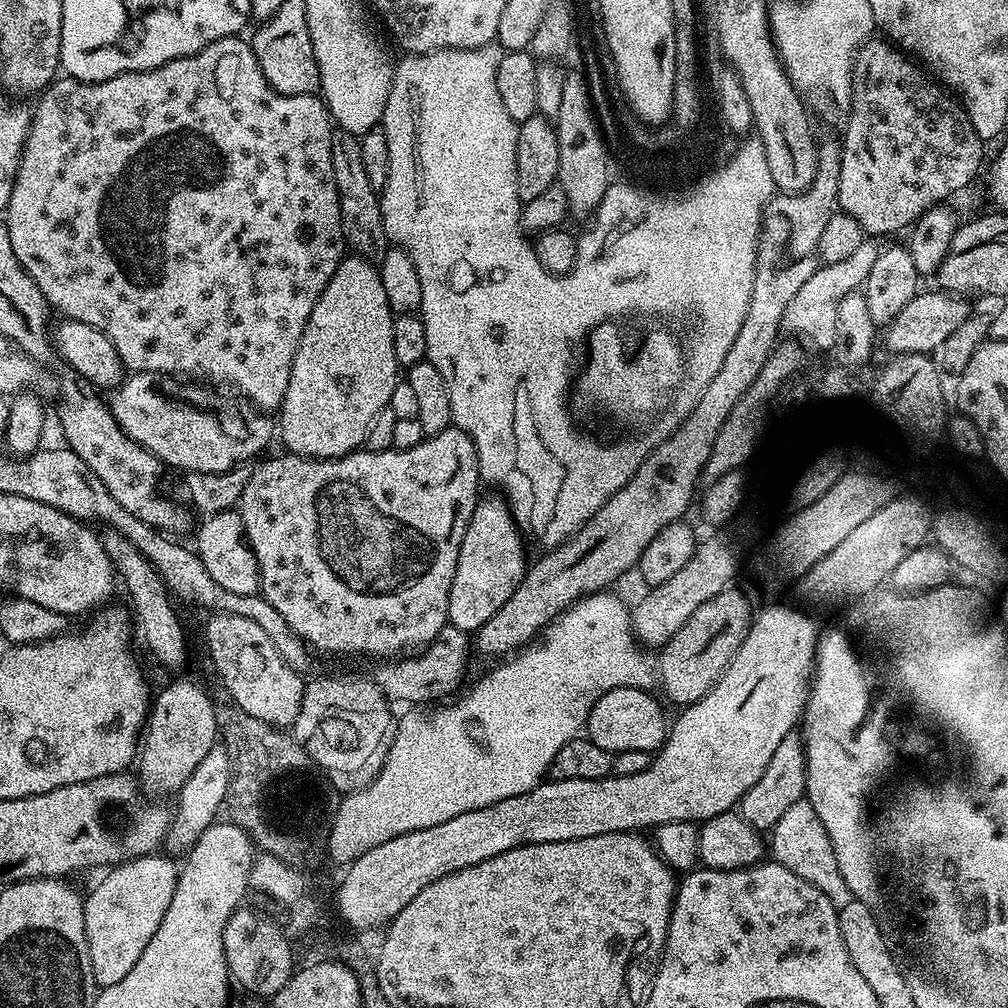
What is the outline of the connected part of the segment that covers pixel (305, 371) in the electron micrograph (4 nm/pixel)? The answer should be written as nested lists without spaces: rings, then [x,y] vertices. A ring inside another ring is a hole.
[[[357,254],[345,255],[344,259],[334,270],[334,274],[328,279],[328,285],[322,290],[318,302],[312,308],[310,318],[306,322],[306,330],[302,334],[302,342],[298,342],[298,350],[294,354],[294,362],[290,370],[290,382],[286,386],[284,401],[280,403],[278,409],[278,436],[284,439],[284,444],[289,453],[313,460],[336,460],[339,456],[349,456],[351,452],[357,451],[363,445],[370,422],[374,422],[374,414],[378,410],[388,407],[390,394],[394,394],[394,386],[398,382],[398,374],[401,375],[402,369],[394,358],[394,330],[392,321],[394,313],[390,302],[386,298],[386,290],[382,286],[380,269],[371,259],[365,259]]]

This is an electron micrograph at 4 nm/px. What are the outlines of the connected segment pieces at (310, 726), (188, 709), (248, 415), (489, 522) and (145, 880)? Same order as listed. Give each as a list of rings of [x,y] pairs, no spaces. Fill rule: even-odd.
[[[334,674],[332,676],[316,678],[313,681],[310,680],[305,685],[302,704],[299,707],[298,716],[295,718],[295,722],[292,725],[292,735],[295,740],[304,742],[307,753],[309,753],[320,769],[324,771],[325,776],[328,777],[335,791],[342,794],[360,791],[373,783],[376,776],[379,774],[385,759],[388,757],[389,747],[393,742],[394,734],[396,733],[396,725],[398,723],[397,715],[393,714],[390,707],[392,706],[387,696],[385,696],[384,692],[377,687],[375,681],[369,677],[366,679],[358,674]]]
[[[172,680],[160,693],[155,693],[150,704],[150,711],[146,721],[146,727],[142,733],[142,747],[138,752],[138,765],[140,764],[140,776],[138,783],[145,793],[168,792],[179,790],[194,774],[198,762],[210,754],[212,748],[218,744],[218,727],[215,722],[214,706],[211,704],[209,691],[203,683],[195,684],[192,680]]]
[[[134,372],[116,385],[111,393],[110,407],[120,429],[138,442],[138,446],[157,456],[161,465],[181,468],[184,474],[229,472],[248,462],[251,456],[259,457],[259,452],[271,442],[272,436],[274,440],[274,420],[251,403],[239,399],[227,400],[216,392],[219,391],[209,390],[196,382],[181,382],[170,376],[162,376],[159,372]]]
[[[499,495],[477,499],[476,509],[466,526],[466,534],[462,538],[462,546],[458,550],[458,566],[450,586],[450,606],[448,607],[448,624],[451,627],[469,634],[479,632],[480,628],[502,610],[506,598],[518,590],[526,571],[524,560],[525,537],[512,519],[512,512],[508,509],[508,501]]]
[[[168,854],[140,856],[136,860],[125,860],[111,869],[105,880],[96,884],[96,889],[84,900],[84,933],[90,950],[90,966],[94,970],[94,978],[100,988],[114,986],[114,982],[122,982],[130,970],[134,970],[134,962],[142,958],[142,950],[154,938],[158,926],[162,926],[162,918],[166,914],[166,906],[170,906],[170,898],[174,898],[178,864]]]

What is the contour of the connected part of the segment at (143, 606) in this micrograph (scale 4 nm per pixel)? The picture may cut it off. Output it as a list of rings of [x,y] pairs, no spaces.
[[[107,526],[101,527],[98,532],[100,545],[108,556],[109,562],[117,575],[122,578],[122,588],[128,591],[132,599],[130,612],[140,623],[140,632],[144,635],[144,644],[156,655],[156,660],[164,668],[180,668],[188,660],[188,640],[184,637],[184,628],[180,625],[180,616],[176,613],[177,605],[170,595],[168,587],[156,573],[156,567],[140,553],[138,546],[130,543],[130,538],[118,534],[118,530]]]

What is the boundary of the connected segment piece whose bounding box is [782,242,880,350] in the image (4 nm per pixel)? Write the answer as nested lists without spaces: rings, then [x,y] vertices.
[[[865,242],[845,258],[833,264],[821,263],[814,274],[810,274],[807,282],[800,287],[798,294],[790,306],[786,306],[786,314],[782,325],[785,333],[789,332],[793,341],[812,348],[834,349],[834,334],[838,334],[838,302],[846,298],[846,294],[863,289],[866,278],[874,266],[874,258],[878,258],[880,248],[875,243]]]

